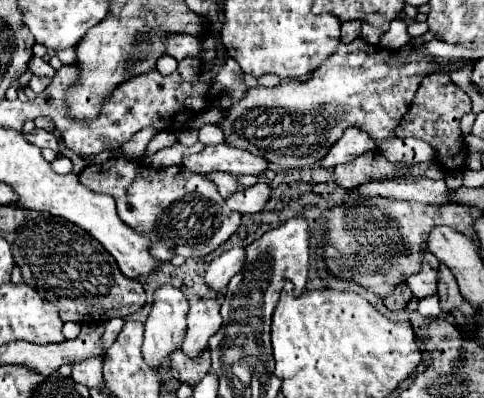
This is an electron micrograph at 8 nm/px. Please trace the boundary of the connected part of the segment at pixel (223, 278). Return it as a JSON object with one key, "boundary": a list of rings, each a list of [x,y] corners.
{"boundary":[[[239,246],[231,248],[229,252],[221,254],[219,258],[215,258],[215,260],[209,264],[209,268],[207,268],[207,272],[205,272],[205,284],[207,284],[215,294],[223,292],[223,290],[227,288],[229,280],[231,280],[237,272],[241,272],[243,264],[245,264],[245,250],[239,248]]]}

